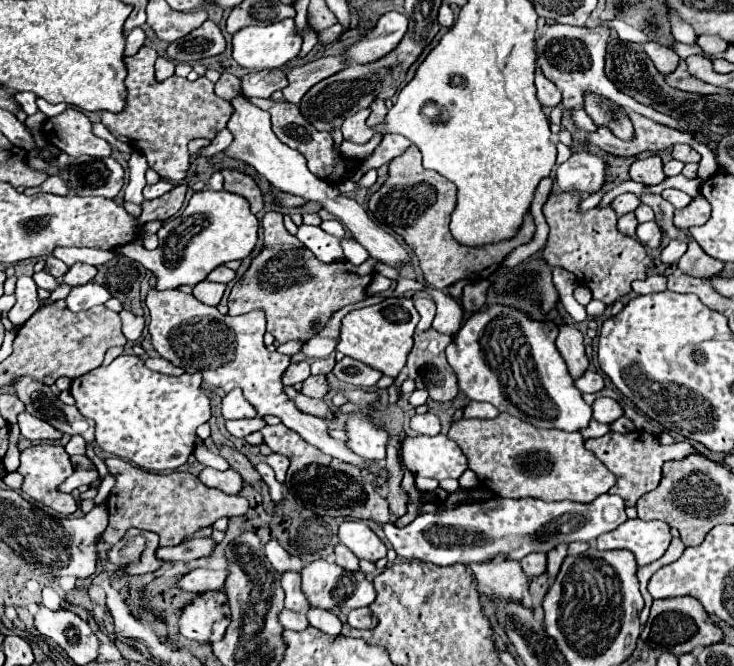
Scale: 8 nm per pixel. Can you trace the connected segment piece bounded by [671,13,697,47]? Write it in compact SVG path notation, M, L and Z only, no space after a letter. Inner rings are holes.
M671 13L671 25L673 25L673 35L677 41L685 43L685 45L697 45L697 37L693 33L693 29L689 29L689 25L685 25L675 13Z

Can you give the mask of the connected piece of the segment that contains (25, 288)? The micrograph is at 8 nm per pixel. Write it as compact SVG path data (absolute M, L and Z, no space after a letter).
M19 277L15 285L15 297L17 297L17 303L9 311L9 321L15 325L23 325L39 309L35 281L31 277Z

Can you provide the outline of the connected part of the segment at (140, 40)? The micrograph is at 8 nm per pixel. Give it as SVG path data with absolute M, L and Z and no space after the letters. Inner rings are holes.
M133 29L133 31L127 35L127 43L125 43L125 57L135 55L143 45L145 45L145 33L143 33L143 29Z

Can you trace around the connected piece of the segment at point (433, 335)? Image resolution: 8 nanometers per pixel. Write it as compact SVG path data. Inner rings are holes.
M429 329L415 333L413 339L415 345L405 365L409 379L415 381L417 389L425 389L433 401L451 401L459 393L457 377L445 359L445 347L453 337Z

